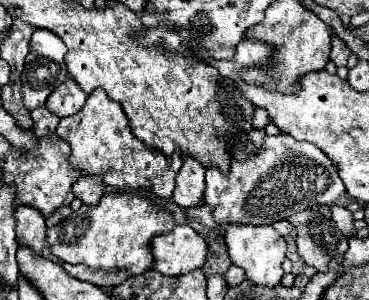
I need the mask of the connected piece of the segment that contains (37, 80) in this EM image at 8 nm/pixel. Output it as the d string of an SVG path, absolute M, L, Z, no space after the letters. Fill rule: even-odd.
M37 29L29 41L29 47L31 47L31 51L25 57L25 69L21 73L21 95L23 95L23 103L25 103L27 111L33 111L35 107L45 105L51 91L55 91L67 79L69 73L67 73L67 67L63 61L67 47L55 33L47 31L47 29Z

